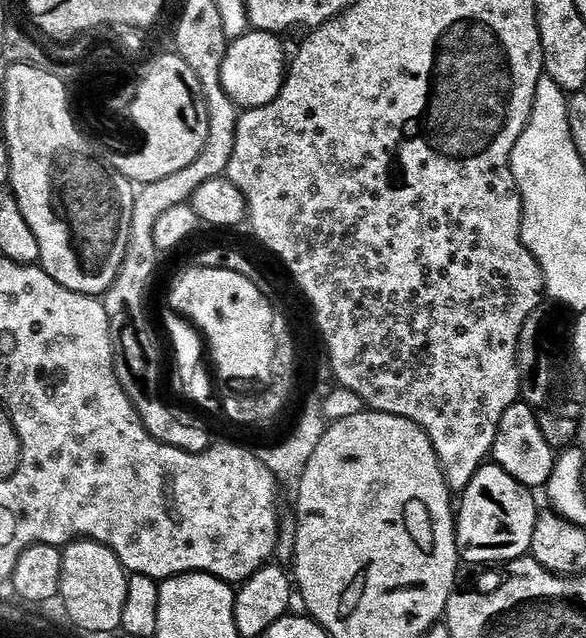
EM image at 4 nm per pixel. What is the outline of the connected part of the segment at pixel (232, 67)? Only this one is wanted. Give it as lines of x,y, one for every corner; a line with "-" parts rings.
249,30
226,47
221,63
221,84
238,109
262,108
280,96
287,75
287,56
285,60
281,40
280,35
272,32

